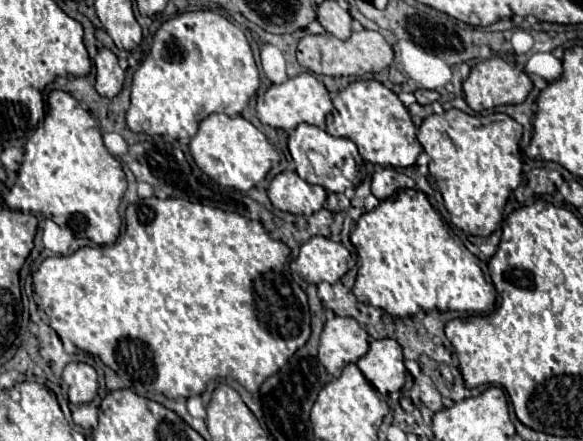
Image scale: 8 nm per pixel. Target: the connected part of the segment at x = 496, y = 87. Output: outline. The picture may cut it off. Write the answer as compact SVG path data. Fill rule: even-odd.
M491 57L487 61L477 63L475 67L471 67L469 77L463 81L465 101L473 111L485 111L485 109L491 109L497 105L509 105L509 103L523 103L531 89L533 89L531 79L501 57Z

